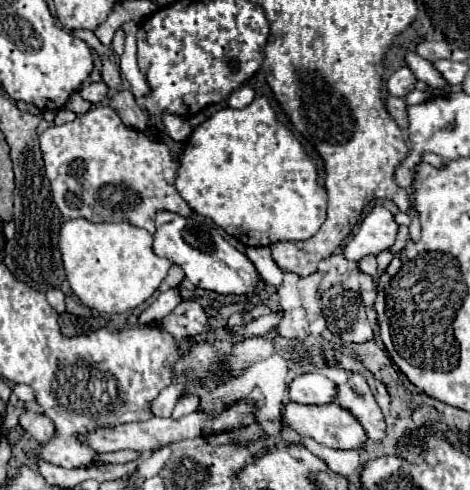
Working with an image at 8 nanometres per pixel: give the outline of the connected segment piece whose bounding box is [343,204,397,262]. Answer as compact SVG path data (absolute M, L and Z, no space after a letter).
M377 204L363 216L357 232L351 234L349 242L343 248L343 256L347 260L359 262L367 254L379 254L391 248L395 236L397 236L397 224L393 220L393 214Z

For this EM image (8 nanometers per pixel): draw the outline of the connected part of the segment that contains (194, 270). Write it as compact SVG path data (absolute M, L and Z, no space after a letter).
M157 212L157 232L153 242L153 252L157 256L169 258L173 264L181 266L185 276L191 284L197 288L213 290L223 296L253 296L259 292L259 274L255 270L255 264L249 260L247 254L239 252L235 246L231 246L213 224L199 222L193 218L183 218L173 212Z

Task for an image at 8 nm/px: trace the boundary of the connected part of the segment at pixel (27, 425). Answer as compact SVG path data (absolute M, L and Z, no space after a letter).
M23 412L19 416L19 426L29 432L39 444L43 444L45 440L49 440L49 436L53 434L53 424L51 420L45 420L45 416L37 414L37 412Z

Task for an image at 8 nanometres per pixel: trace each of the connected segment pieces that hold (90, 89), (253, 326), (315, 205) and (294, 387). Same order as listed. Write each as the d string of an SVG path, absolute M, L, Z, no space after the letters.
M91 82L91 84L85 84L79 94L83 96L83 100L87 100L91 104L99 104L107 98L107 92L109 92L109 88L103 82Z
M283 312L269 314L269 316L261 316L261 318L245 324L245 328L237 328L233 334L245 336L245 338L249 338L249 336L263 336L263 334L267 334L269 330L273 330L279 324L281 316L283 316Z
M257 94L249 106L241 110L223 108L191 132L181 156L177 190L193 212L211 218L241 244L271 246L275 242L309 240L317 234L325 220L327 206L327 192L319 186L317 178L317 160L311 158L293 132L277 120L267 96Z
M301 374L287 386L287 394L297 404L327 404L333 402L335 384L323 374Z

